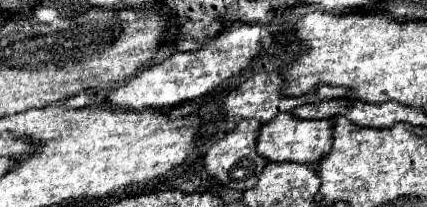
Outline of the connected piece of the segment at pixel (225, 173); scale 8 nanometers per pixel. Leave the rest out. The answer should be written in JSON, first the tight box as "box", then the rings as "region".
{"box":[203,121,265,191],"region":[[[239,121],[233,131],[229,131],[223,139],[217,139],[203,157],[205,173],[219,179],[229,189],[243,191],[247,187],[253,187],[255,179],[259,177],[259,171],[265,167],[263,159],[255,155],[255,131],[259,131],[259,127],[261,123],[255,121]]]}

